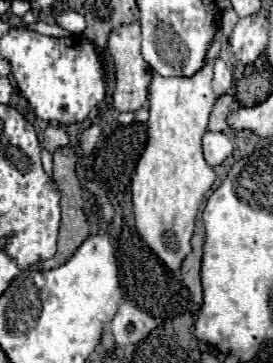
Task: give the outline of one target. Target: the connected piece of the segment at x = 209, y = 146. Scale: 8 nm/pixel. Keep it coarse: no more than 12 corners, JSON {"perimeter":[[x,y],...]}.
{"perimeter":[[225,132],[203,134],[209,166],[219,166],[233,152]]}

